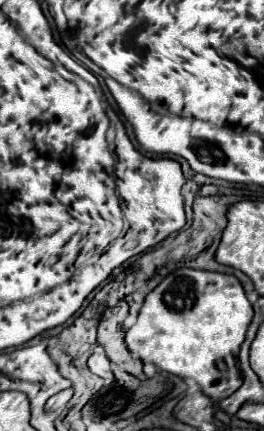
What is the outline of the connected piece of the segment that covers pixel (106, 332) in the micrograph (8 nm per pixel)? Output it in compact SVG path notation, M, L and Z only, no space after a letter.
M119 306L105 308L103 316L99 320L99 328L97 328L97 342L105 348L107 358L117 368L121 368L137 378L145 378L145 374L141 370L141 360L133 358L125 344L123 318L125 318L125 312Z

